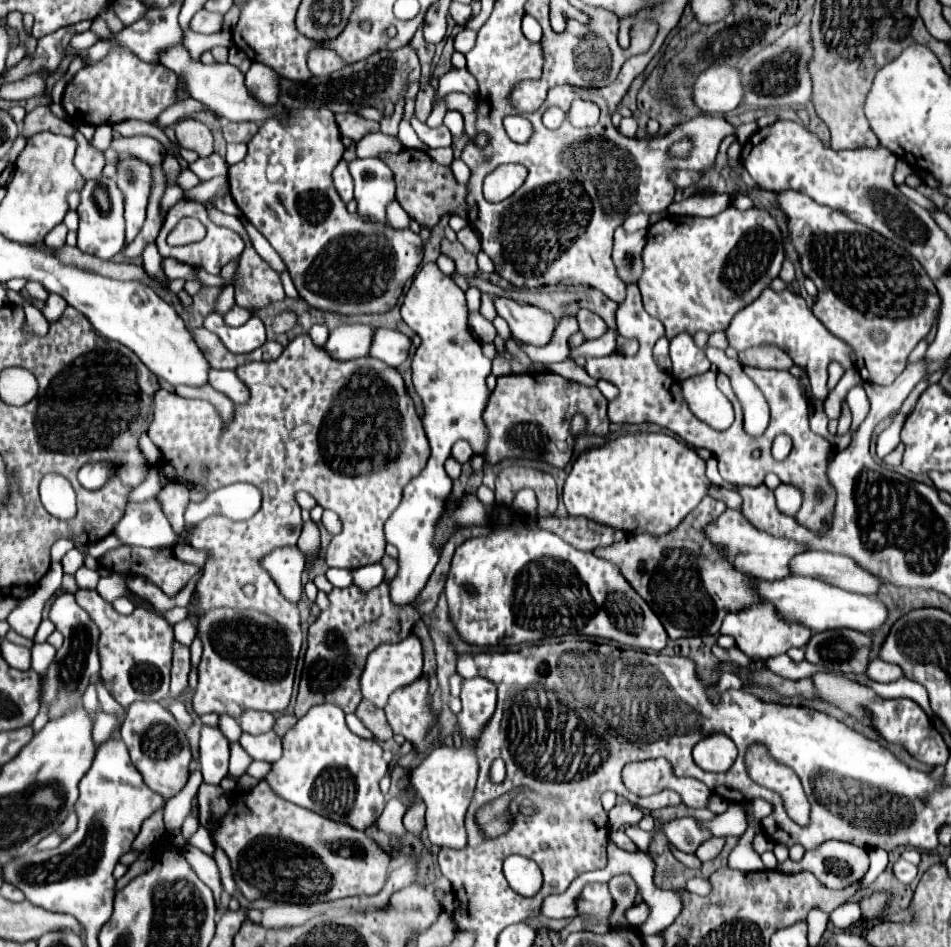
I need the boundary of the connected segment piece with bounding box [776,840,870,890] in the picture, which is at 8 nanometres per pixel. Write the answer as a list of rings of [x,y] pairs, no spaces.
[[[826,840],[824,844],[820,844],[818,848],[814,850],[806,850],[804,858],[800,862],[792,862],[792,860],[786,860],[786,862],[780,862],[776,866],[776,870],[780,872],[786,872],[786,874],[796,874],[796,872],[802,872],[802,870],[808,870],[812,872],[824,886],[828,888],[846,888],[854,882],[858,882],[866,870],[868,870],[868,850],[860,848],[860,846],[854,846],[854,844],[848,844],[848,842],[840,842],[840,840]]]

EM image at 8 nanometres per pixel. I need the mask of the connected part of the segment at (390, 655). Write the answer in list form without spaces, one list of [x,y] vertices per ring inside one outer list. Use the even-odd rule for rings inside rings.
[[[410,634],[408,638],[404,638],[398,644],[382,644],[382,646],[378,646],[368,656],[368,662],[366,662],[366,668],[364,668],[364,674],[362,674],[362,696],[364,696],[364,700],[384,708],[386,702],[388,702],[388,696],[396,688],[414,682],[422,674],[422,664],[424,664],[422,644],[414,634]]]

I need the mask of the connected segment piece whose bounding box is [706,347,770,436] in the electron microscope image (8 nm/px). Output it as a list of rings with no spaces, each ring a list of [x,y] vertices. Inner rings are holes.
[[[713,347],[706,348],[706,355],[720,372],[730,376],[734,394],[742,406],[744,430],[752,436],[764,434],[764,430],[770,422],[770,410],[768,410],[768,402],[764,400],[764,394],[760,392],[760,388],[744,374],[738,360],[728,358],[724,352]]]

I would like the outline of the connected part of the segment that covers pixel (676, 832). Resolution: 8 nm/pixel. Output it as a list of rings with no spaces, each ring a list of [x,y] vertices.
[[[674,818],[670,822],[666,822],[660,830],[662,834],[666,834],[668,840],[672,840],[672,844],[682,850],[682,852],[690,852],[694,854],[696,848],[710,838],[708,832],[702,832],[696,824],[696,818]]]

